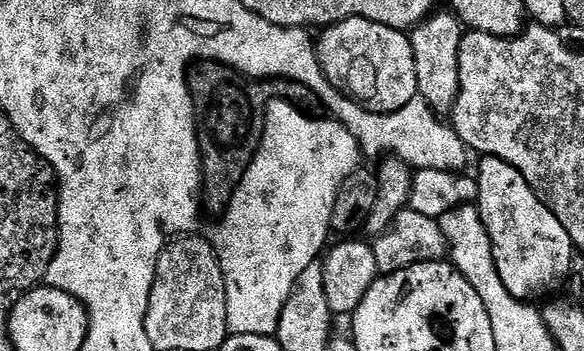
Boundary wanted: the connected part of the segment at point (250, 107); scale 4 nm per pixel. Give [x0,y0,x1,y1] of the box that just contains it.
[188,60,321,214]

